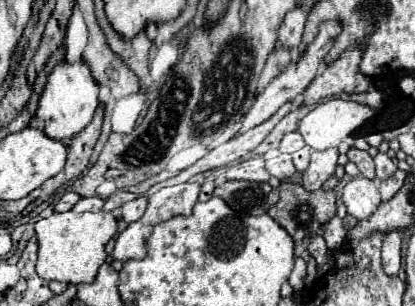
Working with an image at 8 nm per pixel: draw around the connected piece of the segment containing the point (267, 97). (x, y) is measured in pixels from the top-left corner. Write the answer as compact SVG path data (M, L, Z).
M330 20L330 22L324 22L324 24L320 26L320 32L318 32L316 40L308 46L306 54L304 54L298 62L292 62L280 76L276 76L276 78L268 84L268 88L256 98L254 106L252 106L250 112L244 116L244 122L242 122L242 128L238 130L238 134L244 134L246 130L250 130L250 128L262 124L262 122L268 120L268 118L270 118L270 116L272 116L284 102L294 102L294 100L308 88L308 84L312 82L312 78L316 76L316 70L318 70L322 58L328 54L330 46L332 46L332 42L336 40L336 36L340 34L340 30L342 30L342 26L340 26L338 20Z

